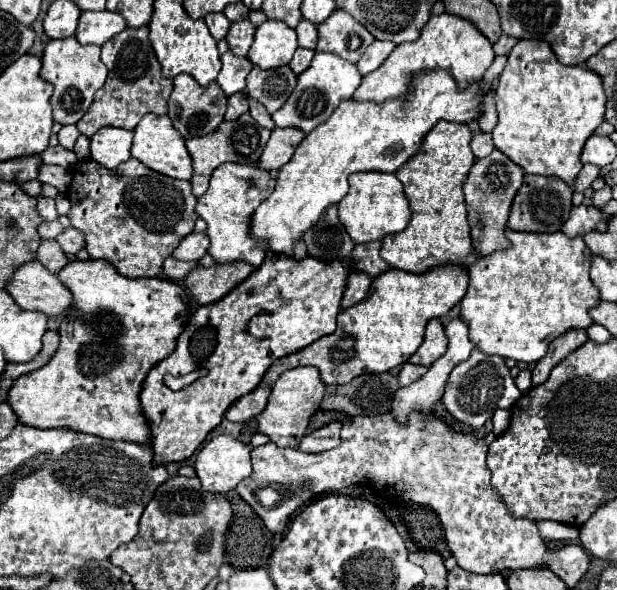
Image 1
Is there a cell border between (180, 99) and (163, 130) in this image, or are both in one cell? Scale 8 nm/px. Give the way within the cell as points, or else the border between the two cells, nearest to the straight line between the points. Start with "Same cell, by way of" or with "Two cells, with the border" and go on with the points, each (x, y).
Two cells, with the border (167, 114), (172, 121), (173, 127), (186, 140)

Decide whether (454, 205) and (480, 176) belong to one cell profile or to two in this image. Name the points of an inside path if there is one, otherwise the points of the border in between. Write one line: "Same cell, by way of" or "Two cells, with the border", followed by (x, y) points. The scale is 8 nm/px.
Two cells, with the border (473, 257), (474, 249), (467, 219), (463, 185), (476, 159)

